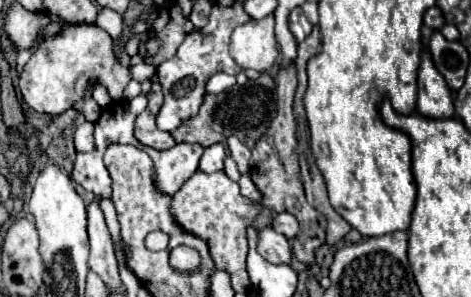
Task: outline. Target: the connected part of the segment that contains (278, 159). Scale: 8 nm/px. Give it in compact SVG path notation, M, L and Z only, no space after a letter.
M295 63L283 65L277 75L277 117L271 121L269 129L261 135L261 139L253 147L251 155L251 179L257 183L257 189L263 193L263 205L275 213L287 211L297 217L301 225L301 233L293 239L293 255L311 267L315 263L315 251L325 245L325 229L317 219L317 209L311 207L303 193L301 173L299 173L299 155L297 155L297 135L295 135L295 119L293 119L293 93L297 87Z

